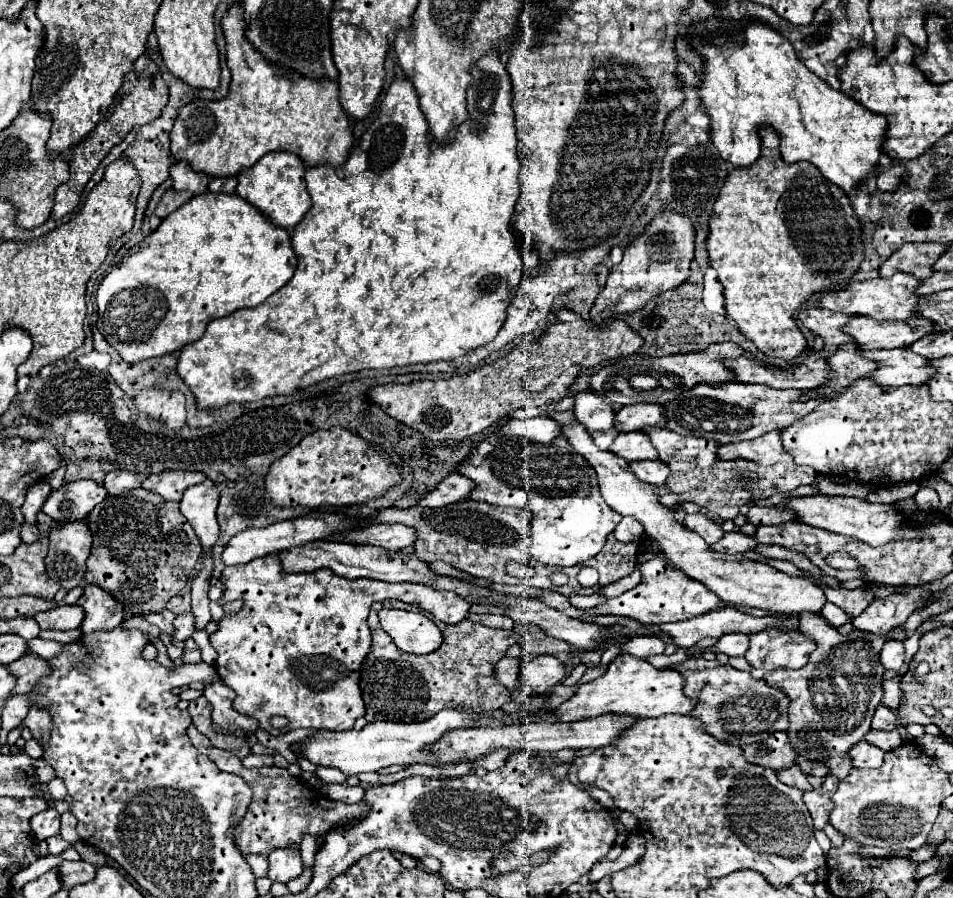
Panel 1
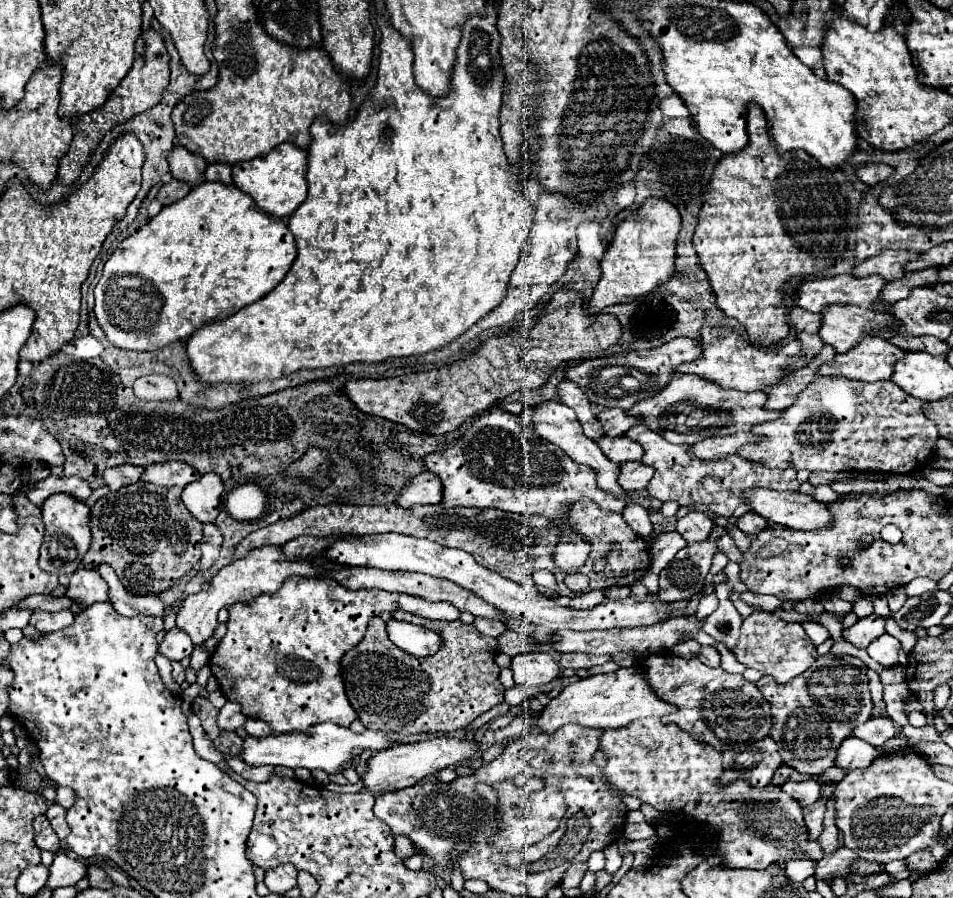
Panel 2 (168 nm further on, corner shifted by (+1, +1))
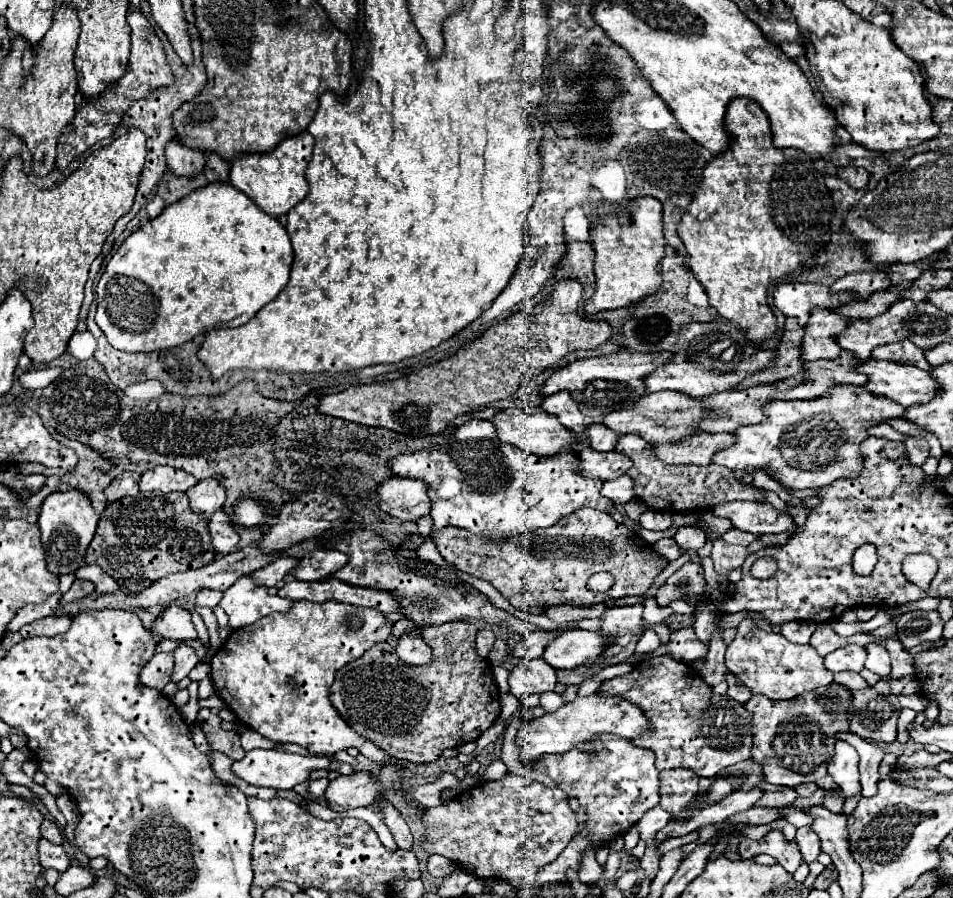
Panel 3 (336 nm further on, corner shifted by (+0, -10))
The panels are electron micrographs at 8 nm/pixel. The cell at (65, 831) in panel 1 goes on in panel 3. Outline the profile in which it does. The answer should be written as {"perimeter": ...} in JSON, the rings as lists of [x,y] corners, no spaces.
{"perimeter":[[[45,819],[45,821],[41,823],[41,835],[43,835],[47,841],[55,843],[55,845],[61,845],[61,843],[63,843],[61,829],[59,829],[51,819]]]}

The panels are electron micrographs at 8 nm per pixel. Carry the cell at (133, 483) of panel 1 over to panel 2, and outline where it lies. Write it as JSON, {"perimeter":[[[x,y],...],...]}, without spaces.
{"perimeter":[[[124,464],[124,466],[116,466],[116,468],[108,468],[104,472],[104,482],[110,490],[118,490],[122,486],[128,486],[128,484],[134,484],[140,480],[144,468],[142,466],[130,466],[130,464]]]}

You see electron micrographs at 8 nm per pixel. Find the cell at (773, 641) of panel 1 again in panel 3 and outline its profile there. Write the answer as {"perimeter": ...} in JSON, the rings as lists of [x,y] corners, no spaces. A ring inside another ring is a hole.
{"perimeter":[[[751,619],[741,621],[737,637],[727,647],[725,665],[745,687],[751,689],[751,693],[761,693],[771,701],[795,699],[833,681],[833,673],[825,669],[823,657],[811,645],[795,645],[783,635],[765,633],[757,629]],[[749,633],[753,633],[753,637],[749,637]]]}

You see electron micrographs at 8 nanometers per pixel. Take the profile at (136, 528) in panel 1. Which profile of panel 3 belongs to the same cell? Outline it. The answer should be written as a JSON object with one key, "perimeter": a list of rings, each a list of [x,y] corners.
{"perimeter":[[[139,493],[135,497],[123,497],[119,501],[113,501],[107,505],[107,509],[101,513],[97,533],[85,553],[87,563],[97,565],[107,571],[115,581],[119,581],[119,587],[125,591],[143,591],[153,581],[157,581],[163,575],[199,569],[215,559],[215,547],[211,545],[211,535],[207,529],[207,517],[199,517],[199,513],[191,511],[187,495],[185,493]]]}

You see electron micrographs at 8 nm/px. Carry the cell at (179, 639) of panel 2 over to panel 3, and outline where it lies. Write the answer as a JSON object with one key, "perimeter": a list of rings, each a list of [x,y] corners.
{"perimeter":[[[155,653],[151,661],[143,667],[139,683],[161,691],[171,679],[171,671],[173,671],[173,653]]]}

